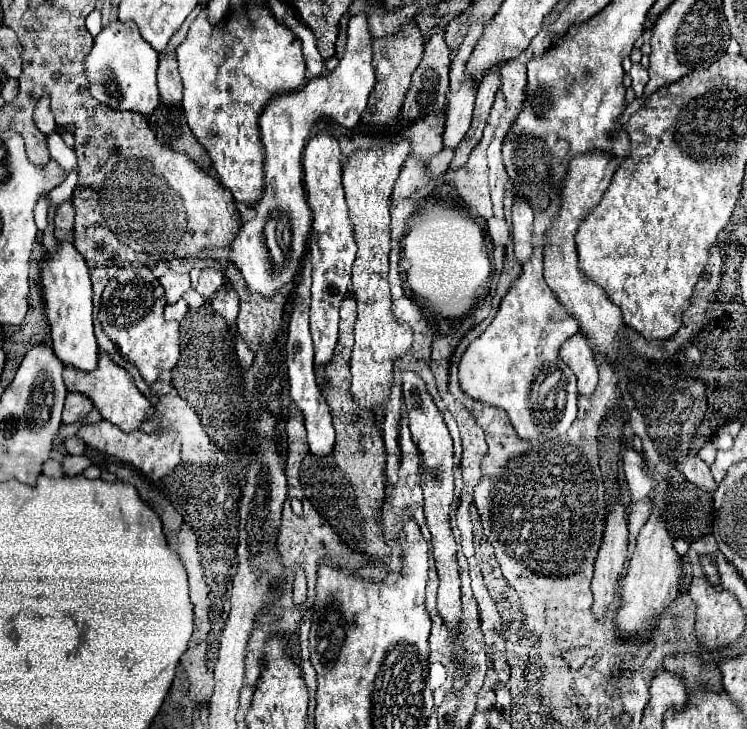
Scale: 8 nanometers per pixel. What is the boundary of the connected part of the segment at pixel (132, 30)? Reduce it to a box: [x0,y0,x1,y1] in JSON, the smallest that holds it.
[85,22,159,116]

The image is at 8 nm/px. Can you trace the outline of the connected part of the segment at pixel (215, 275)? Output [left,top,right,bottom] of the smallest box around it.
[195,266,227,300]

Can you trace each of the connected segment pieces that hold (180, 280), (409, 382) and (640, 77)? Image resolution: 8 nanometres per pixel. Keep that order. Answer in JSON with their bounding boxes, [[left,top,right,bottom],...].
[[159,270,189,304],[403,370,461,634],[629,64,649,98]]

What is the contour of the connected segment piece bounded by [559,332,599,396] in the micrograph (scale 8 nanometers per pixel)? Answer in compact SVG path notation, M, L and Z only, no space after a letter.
M577 332L573 338L569 338L561 346L559 356L575 372L577 392L581 396L589 396L589 392L595 390L599 378L597 378L597 362L595 362L595 356L593 356L587 340Z

